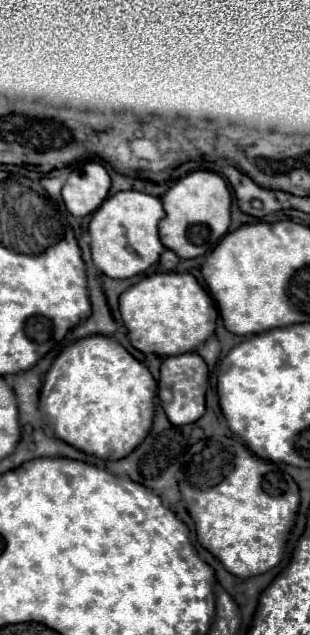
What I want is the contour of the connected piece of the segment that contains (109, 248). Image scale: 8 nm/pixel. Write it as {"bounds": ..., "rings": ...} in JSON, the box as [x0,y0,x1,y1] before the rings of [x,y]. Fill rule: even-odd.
{"bounds":[89,191,165,279],"rings":[[[119,191],[103,201],[89,223],[91,255],[99,271],[111,279],[129,279],[155,265],[165,251],[159,239],[159,221],[165,217],[159,197],[141,191]]]}

